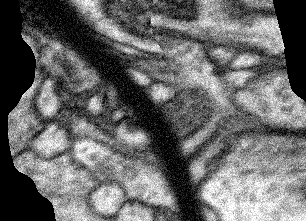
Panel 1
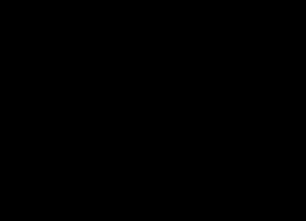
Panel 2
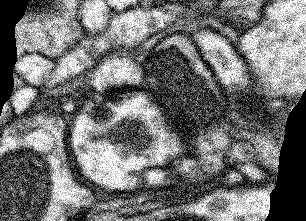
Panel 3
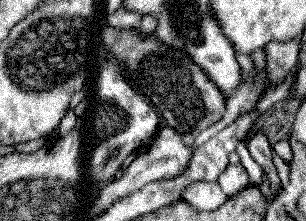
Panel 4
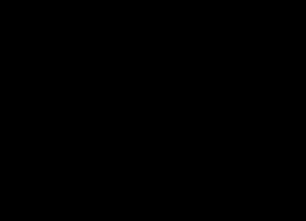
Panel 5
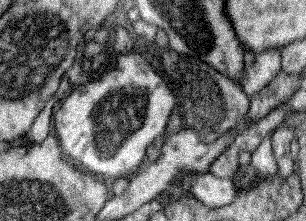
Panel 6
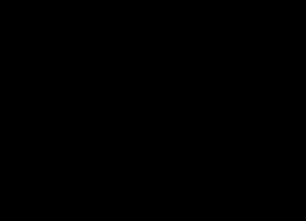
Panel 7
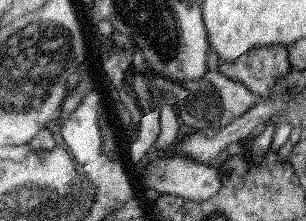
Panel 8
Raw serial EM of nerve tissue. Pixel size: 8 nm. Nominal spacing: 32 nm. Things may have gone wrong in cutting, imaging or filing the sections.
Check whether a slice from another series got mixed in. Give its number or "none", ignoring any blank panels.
none

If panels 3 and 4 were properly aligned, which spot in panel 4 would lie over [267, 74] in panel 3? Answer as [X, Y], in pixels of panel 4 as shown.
[224, 15]

